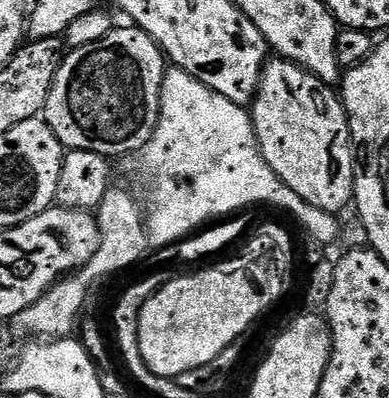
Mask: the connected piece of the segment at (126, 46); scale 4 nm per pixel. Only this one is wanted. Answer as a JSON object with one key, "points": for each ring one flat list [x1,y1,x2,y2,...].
{"points":[[115,26,113,31,92,45,75,47,63,58,58,66,56,77,52,81,52,89,48,93,48,101,44,118,56,133,63,148,88,150,92,153,114,157,114,155,130,155,141,151,142,146,152,137,158,127,158,114,162,104,162,82,168,70,168,60,162,54,158,42,141,26]]}

